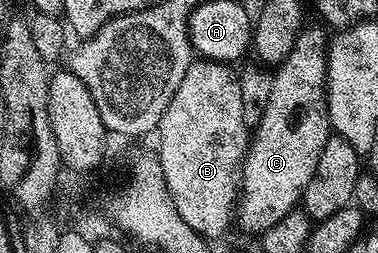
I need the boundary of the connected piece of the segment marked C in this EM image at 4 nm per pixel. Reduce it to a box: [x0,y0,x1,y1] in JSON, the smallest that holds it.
[240,24,332,235]

